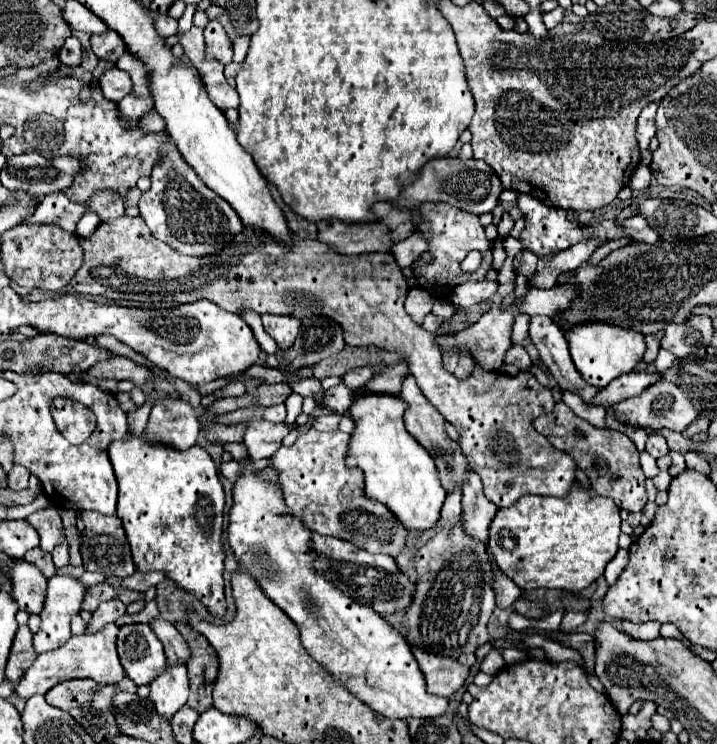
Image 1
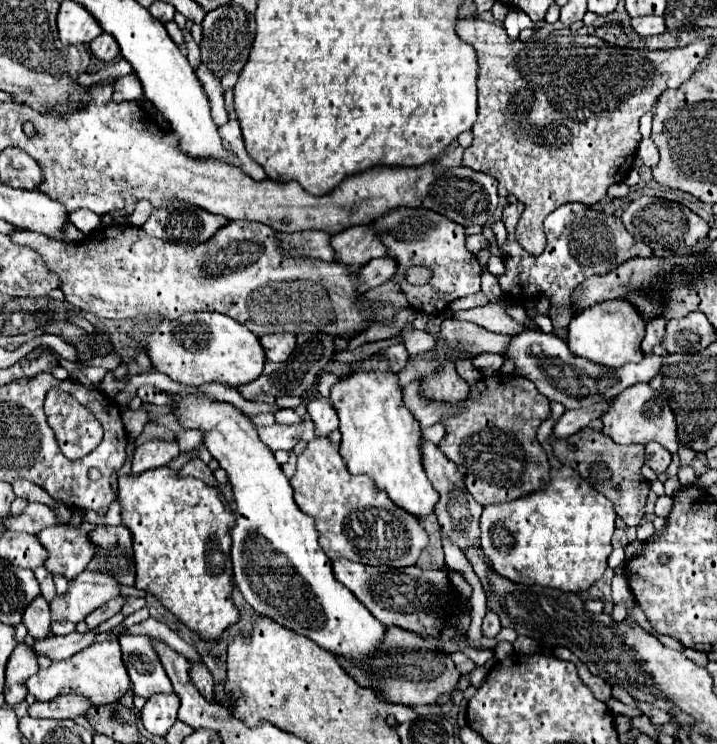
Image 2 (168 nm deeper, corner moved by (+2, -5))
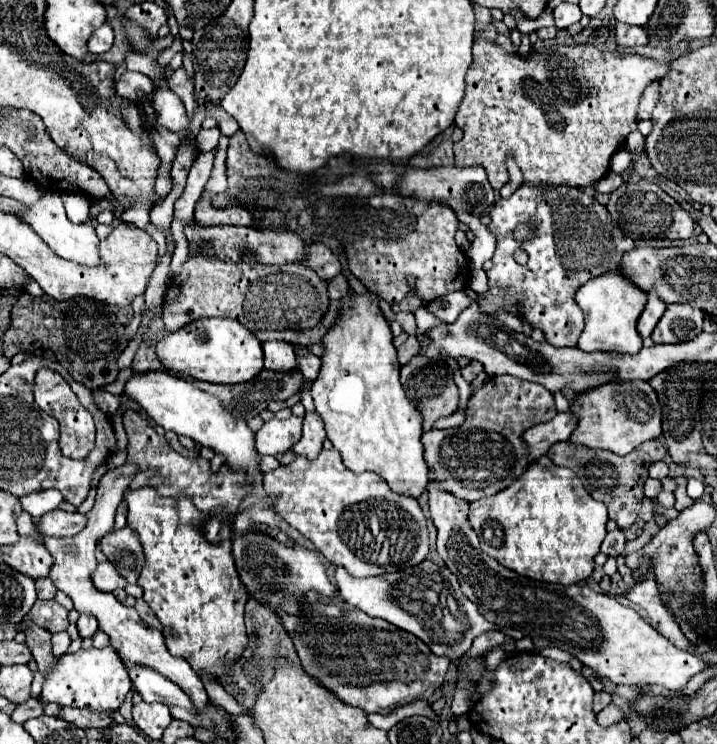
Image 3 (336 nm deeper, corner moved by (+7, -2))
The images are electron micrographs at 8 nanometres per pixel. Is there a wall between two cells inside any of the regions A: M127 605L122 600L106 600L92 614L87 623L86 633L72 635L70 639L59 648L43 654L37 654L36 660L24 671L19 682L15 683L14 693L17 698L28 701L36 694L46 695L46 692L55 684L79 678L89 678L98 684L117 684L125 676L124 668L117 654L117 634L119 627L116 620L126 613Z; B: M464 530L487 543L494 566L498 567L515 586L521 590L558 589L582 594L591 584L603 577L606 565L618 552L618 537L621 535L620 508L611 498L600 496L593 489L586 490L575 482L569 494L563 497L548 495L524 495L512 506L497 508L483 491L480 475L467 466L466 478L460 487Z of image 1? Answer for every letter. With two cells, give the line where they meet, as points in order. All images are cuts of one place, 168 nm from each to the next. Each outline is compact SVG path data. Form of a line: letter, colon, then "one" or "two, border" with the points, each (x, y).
A: two, border (115, 623), (106, 623), (97, 631), (86, 633)
B: two, border (499, 509), (494, 513), (489, 524), (487, 542)

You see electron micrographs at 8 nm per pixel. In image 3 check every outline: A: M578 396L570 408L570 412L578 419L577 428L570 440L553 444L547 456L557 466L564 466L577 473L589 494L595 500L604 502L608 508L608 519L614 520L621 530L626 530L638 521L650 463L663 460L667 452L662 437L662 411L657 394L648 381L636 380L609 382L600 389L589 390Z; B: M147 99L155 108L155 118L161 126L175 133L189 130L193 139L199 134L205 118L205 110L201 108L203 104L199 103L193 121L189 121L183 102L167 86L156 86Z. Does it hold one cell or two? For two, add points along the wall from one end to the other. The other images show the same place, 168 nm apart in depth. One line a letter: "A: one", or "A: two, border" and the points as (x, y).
A: two, border (662, 439), (653, 438), (643, 441), (623, 455), (608, 449), (593, 448), (569, 441)
B: one

